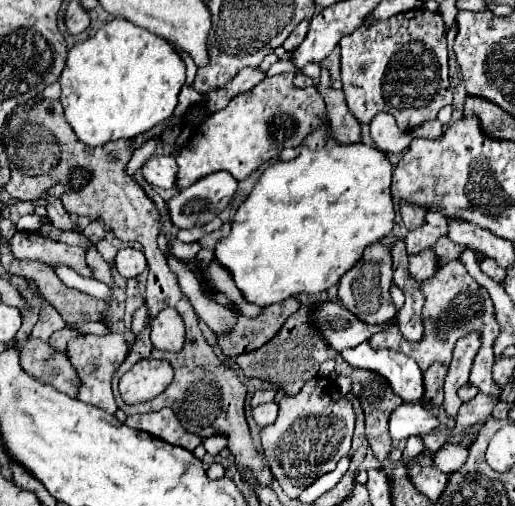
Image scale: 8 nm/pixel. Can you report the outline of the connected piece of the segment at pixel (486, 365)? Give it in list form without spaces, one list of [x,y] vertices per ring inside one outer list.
[[[457,260],[457,262],[449,262],[443,270],[439,270],[433,278],[425,280],[419,284],[421,292],[425,294],[425,306],[423,306],[423,324],[425,324],[425,336],[421,342],[407,342],[399,328],[395,324],[391,324],[387,330],[375,334],[369,344],[373,348],[389,348],[389,350],[397,350],[403,352],[411,358],[415,358],[415,362],[419,364],[421,370],[427,370],[433,362],[441,362],[441,364],[449,364],[451,362],[451,352],[453,346],[457,342],[457,338],[465,336],[471,330],[481,330],[481,350],[473,362],[471,368],[471,384],[475,384],[481,392],[489,394],[489,396],[499,396],[499,386],[493,382],[491,378],[491,366],[495,362],[495,354],[493,354],[493,344],[499,336],[499,324],[495,320],[493,314],[493,302],[491,296],[487,294],[487,290],[483,290],[477,282],[465,270],[465,266]]]

